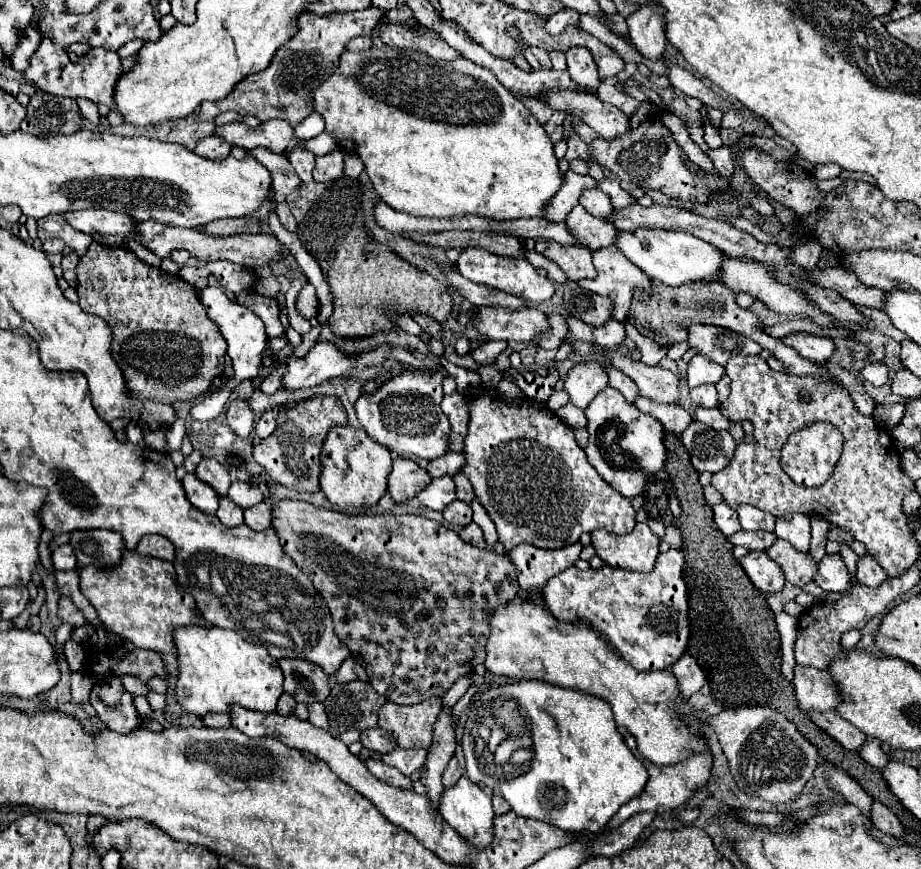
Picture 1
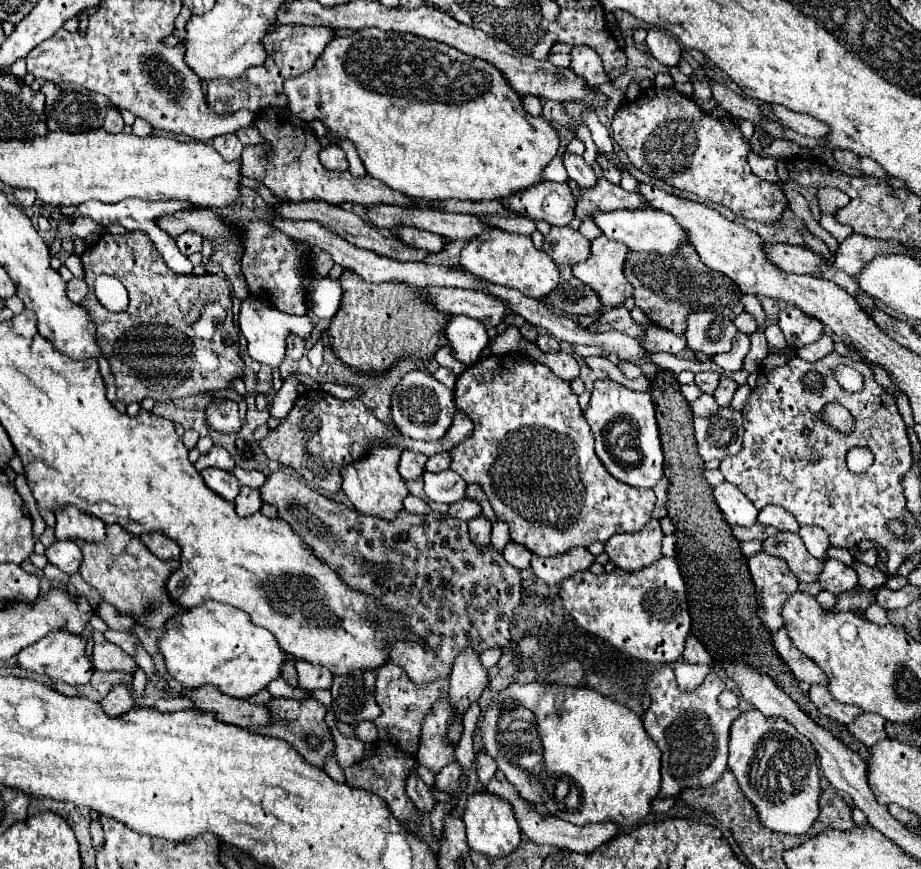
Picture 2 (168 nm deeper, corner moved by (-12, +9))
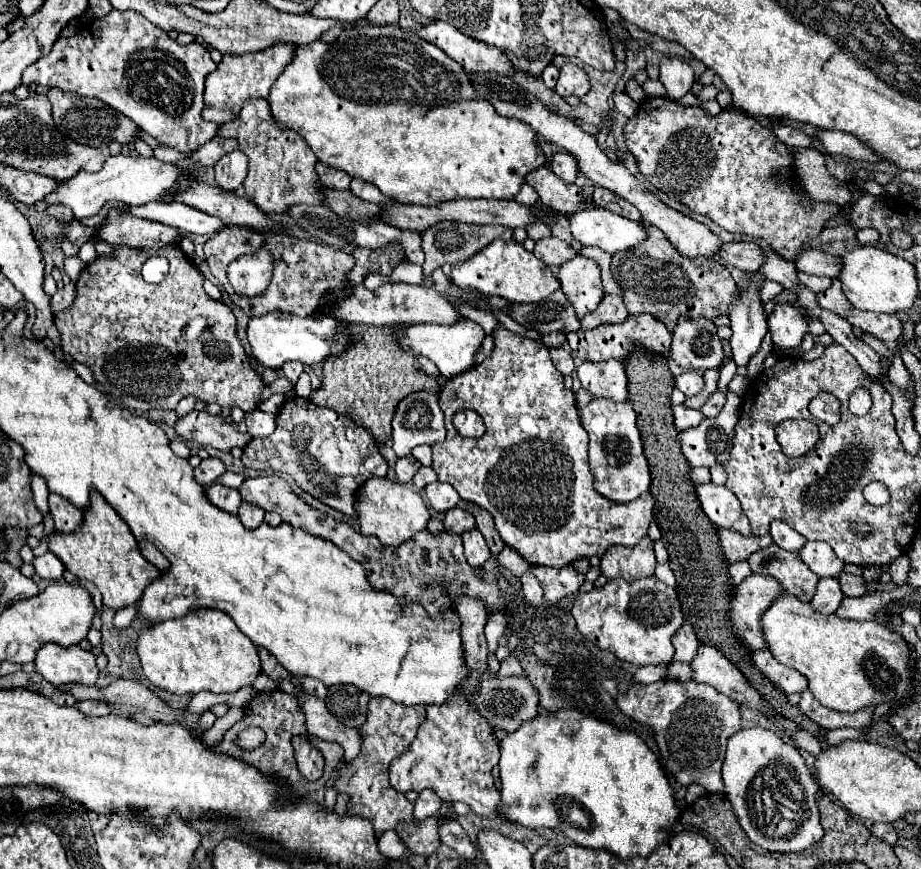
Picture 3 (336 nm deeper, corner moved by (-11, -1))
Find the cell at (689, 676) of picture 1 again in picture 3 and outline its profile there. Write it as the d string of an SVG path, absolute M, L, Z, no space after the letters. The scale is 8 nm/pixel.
M683 621L683 625L673 635L673 647L675 647L675 657L673 657L675 661L689 663L695 657L699 641L697 641L697 637L695 637L693 627L691 627L689 621Z

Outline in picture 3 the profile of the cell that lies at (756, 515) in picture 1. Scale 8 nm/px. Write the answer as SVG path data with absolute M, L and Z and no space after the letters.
M779 521L771 523L771 537L773 537L775 545L783 547L785 551L793 551L793 553L797 553L807 543L807 539L803 535L799 535L795 529L791 529L789 525L779 523Z

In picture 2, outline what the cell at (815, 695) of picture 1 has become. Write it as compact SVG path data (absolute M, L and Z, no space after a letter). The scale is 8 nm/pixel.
M786 627L776 631L772 635L772 639L774 639L776 651L786 661L786 665L792 669L792 673L794 673L794 677L798 681L808 681L808 683L816 683L816 685L828 685L826 673L810 657L806 657L800 649L794 647L794 643L788 637L788 629Z

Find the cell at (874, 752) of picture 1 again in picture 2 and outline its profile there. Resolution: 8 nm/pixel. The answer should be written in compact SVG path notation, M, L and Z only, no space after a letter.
M862 713L848 729L866 747L874 747L878 741L888 739L888 733L886 733L884 725L886 725L884 717L872 715L872 713Z

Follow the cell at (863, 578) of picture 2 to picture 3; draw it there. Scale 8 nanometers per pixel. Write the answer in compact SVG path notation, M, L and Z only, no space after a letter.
M841 573L837 579L839 579L839 587L845 597L861 597L867 593L863 577L857 577L851 573Z

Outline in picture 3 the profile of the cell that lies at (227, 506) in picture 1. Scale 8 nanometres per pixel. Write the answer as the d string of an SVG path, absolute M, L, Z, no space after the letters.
M245 501L241 503L239 513L237 513L237 517L241 519L241 523L243 523L245 529L257 529L263 523L263 515L265 515L265 511L261 507L249 505Z

